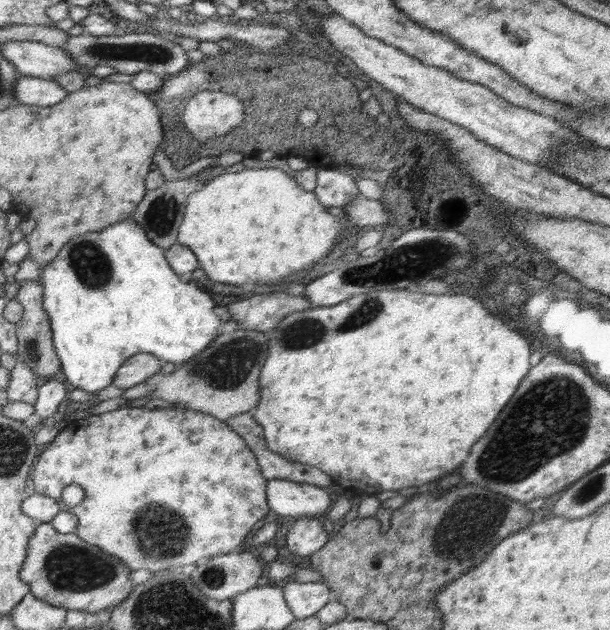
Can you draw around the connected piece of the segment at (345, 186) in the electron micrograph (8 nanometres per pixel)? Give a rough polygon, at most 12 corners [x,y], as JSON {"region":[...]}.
{"region":[[318,167],[314,194],[323,208],[358,196],[343,168]]}

